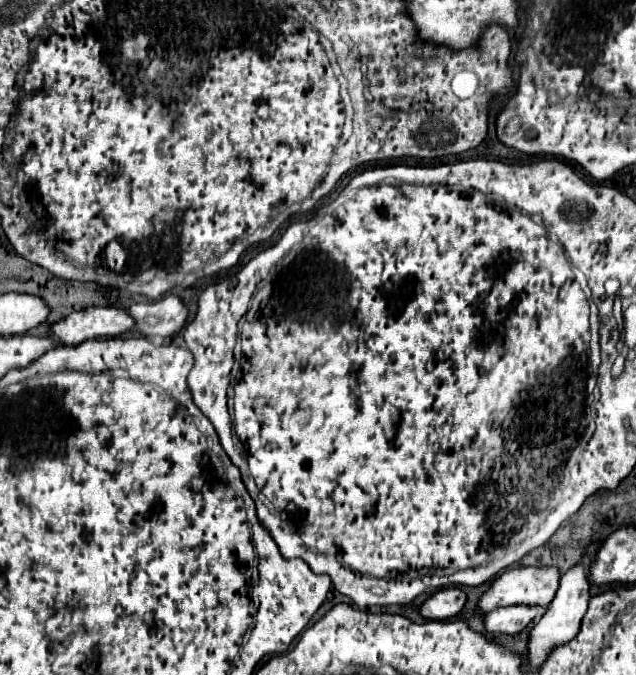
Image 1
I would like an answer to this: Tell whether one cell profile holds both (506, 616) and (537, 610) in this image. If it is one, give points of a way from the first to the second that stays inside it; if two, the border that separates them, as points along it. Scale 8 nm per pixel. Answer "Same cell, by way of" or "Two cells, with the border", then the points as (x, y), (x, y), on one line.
Same cell, by way of (521, 614)

